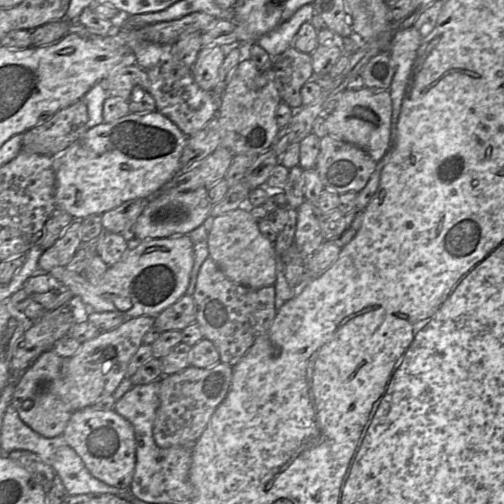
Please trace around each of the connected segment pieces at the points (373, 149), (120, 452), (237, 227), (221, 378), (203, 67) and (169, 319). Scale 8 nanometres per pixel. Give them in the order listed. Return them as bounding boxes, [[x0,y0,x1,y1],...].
[[325,87,392,162],[63,407,136,488],[208,208,276,288],[153,362,234,448],[192,47,224,91],[155,295,196,332]]

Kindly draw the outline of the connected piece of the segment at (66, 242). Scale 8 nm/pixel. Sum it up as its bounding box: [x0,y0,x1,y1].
[39,220,82,272]

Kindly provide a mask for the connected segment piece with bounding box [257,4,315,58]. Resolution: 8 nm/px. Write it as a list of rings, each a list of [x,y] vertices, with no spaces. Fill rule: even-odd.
[[[306,4],[298,9],[287,21],[271,32],[261,36],[257,44],[272,58],[275,58],[291,47],[301,25],[310,22],[315,11],[312,4]]]

